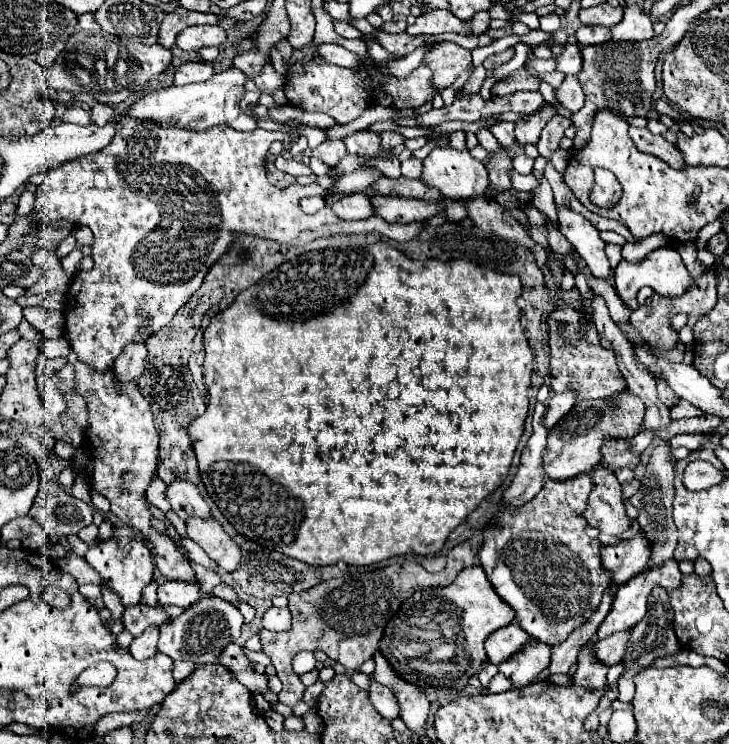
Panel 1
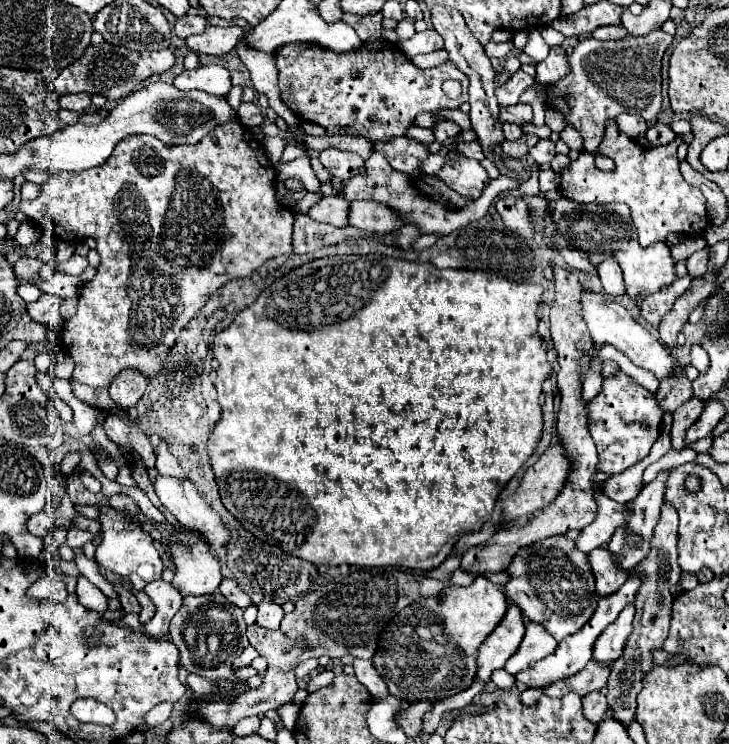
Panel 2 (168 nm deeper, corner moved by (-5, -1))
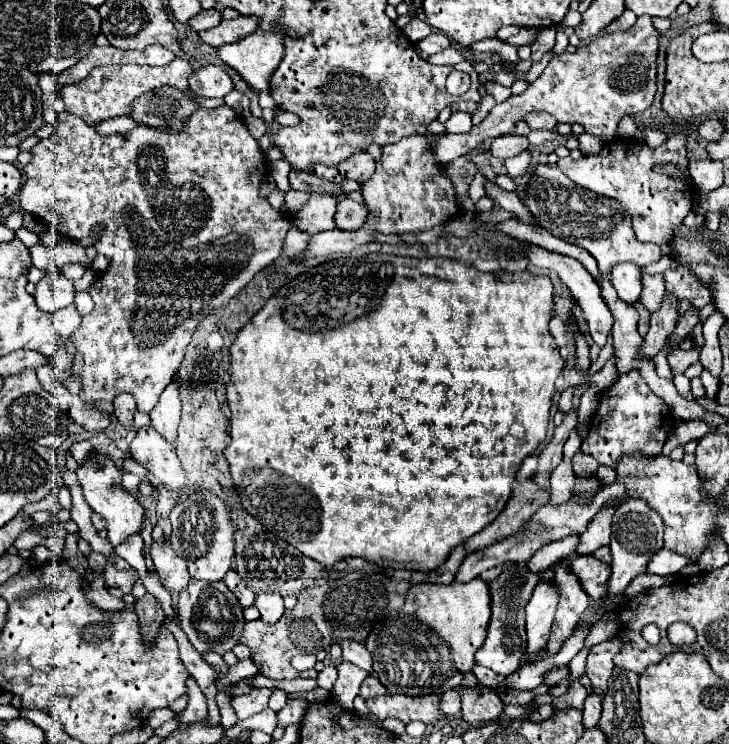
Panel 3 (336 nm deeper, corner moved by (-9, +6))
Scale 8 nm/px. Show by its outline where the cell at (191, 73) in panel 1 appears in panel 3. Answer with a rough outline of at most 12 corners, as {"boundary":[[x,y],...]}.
{"boundary":[[205,65],[189,77],[199,97],[223,99],[233,81],[219,65]]}

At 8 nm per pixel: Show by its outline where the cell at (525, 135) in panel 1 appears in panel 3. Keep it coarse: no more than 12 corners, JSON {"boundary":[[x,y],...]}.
{"boundary":[[503,135],[491,141],[495,159],[509,159],[529,147],[525,137]]}

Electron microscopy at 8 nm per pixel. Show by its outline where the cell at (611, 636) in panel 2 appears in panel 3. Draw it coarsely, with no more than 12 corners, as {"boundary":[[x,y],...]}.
{"boundary":[[617,639],[589,649],[585,673],[601,697],[613,673]]}

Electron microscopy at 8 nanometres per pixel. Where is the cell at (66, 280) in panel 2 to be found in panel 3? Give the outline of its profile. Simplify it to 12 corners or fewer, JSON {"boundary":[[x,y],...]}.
{"boundary":[[87,293],[75,297],[81,315],[93,311],[93,299]]}

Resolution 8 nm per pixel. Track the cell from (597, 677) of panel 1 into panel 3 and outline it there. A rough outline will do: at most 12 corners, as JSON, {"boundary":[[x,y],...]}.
{"boundary":[[589,693],[583,707],[585,727],[597,727],[601,697]]}

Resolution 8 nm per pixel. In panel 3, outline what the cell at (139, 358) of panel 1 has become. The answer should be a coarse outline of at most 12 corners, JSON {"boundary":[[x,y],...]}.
{"boundary":[[129,393],[117,395],[115,417],[123,427],[133,423],[135,401]]}

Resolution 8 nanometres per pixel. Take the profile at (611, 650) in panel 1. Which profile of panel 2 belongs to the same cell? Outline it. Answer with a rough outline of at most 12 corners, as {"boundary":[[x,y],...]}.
{"boundary":[[593,660],[553,686],[545,694],[585,696],[607,686],[609,666]]}

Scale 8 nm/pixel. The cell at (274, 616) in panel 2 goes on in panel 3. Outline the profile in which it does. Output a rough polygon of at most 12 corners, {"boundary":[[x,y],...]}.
{"boundary":[[261,593],[255,607],[261,619],[277,623],[285,611],[283,597]]}

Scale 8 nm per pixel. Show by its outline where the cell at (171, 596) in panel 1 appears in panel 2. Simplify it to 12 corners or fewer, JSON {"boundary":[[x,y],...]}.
{"boundary":[[189,530],[171,542],[173,586],[185,596],[221,584],[219,560]]}

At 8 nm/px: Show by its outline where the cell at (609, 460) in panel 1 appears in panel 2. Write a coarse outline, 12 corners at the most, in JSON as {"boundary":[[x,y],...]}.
{"boundary":[[617,372],[589,400],[599,470],[619,474],[659,438],[661,408]]}

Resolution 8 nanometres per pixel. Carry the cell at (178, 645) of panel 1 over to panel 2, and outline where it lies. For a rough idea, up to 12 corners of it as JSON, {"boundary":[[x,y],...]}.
{"boundary":[[221,592],[183,598],[169,638],[179,664],[233,678],[249,646],[243,610]]}

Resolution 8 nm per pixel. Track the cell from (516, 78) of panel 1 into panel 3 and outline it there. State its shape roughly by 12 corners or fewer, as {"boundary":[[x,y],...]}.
{"boundary":[[487,83],[487,91],[497,103],[511,95],[509,87]]}

